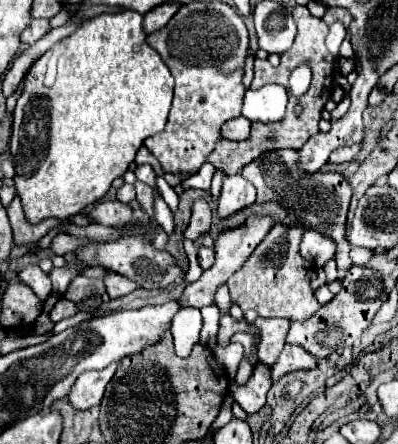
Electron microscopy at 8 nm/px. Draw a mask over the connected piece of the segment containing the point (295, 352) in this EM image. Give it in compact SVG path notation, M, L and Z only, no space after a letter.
M287 344L281 356L277 358L275 366L271 368L271 378L273 382L277 382L285 374L297 372L297 370L313 370L315 366L317 366L317 360L309 352L305 352L301 346Z

